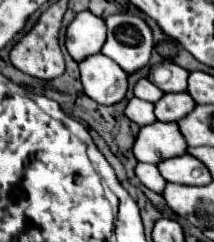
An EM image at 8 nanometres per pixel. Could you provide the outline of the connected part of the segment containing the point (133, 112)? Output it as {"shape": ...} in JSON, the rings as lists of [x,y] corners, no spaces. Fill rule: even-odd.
{"shape":[[[133,97],[133,99],[127,103],[127,107],[125,107],[125,117],[131,119],[133,123],[141,125],[141,127],[157,121],[155,115],[153,115],[153,103],[141,101],[141,99],[137,99],[137,97]]]}

